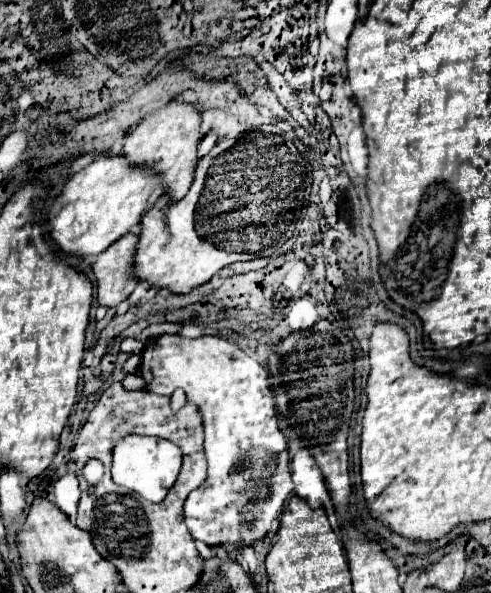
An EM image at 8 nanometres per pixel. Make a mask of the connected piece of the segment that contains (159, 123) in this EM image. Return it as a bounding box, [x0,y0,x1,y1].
[122,101,202,199]

